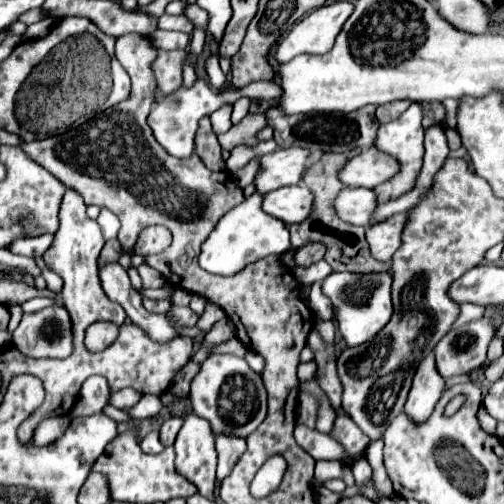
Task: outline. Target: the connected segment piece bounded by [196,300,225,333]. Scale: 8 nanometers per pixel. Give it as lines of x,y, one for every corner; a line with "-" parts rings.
207,300
205,310
199,317
196,325
206,333
211,329
211,326
213,326
217,320
221,320
223,316
225,316
225,312
221,312
221,308
219,308
217,304
213,304
213,302
209,302
209,300

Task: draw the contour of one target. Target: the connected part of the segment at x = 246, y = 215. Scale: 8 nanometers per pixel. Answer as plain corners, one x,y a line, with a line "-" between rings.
255,192
245,202
229,210
213,228
213,232
207,236
207,240
201,246
199,254
199,266
211,274
223,274
231,276
241,272
245,266
265,258
267,254
285,254
291,250
289,242
289,228
285,222
277,220
275,216
269,216
263,208
263,194

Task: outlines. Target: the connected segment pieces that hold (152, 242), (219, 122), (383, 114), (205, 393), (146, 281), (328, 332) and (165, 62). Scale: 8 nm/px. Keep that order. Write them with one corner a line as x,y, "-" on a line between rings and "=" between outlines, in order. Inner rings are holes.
147,226
133,248
133,254
139,256
149,256
149,254
159,254
171,244
171,232
161,226
=
231,106
219,108
219,110
213,112
209,118
211,118
213,130
215,130
217,134
223,134
223,132
227,132
227,130
233,126
233,124
231,124
=
393,102
393,104
383,104
381,108
377,108
377,120
381,124
397,120
397,116
401,116
405,112
405,108
409,106
409,102
=
211,354
191,384
193,412
211,422
213,432
235,434
247,438
265,420
267,390
257,372
249,368
245,358
235,354
=
143,264
143,266
139,266
137,270
139,270
139,276
143,278
143,286
145,286
145,288
163,288
165,278
163,278
155,268
=
317,322
315,324
315,330
323,336
323,340
329,344
329,342
333,342
333,338
335,338
335,332
337,332
337,328
335,328
335,324
333,322
=
159,50
159,56
155,60
155,76
159,80
155,98
161,98
161,96
167,96
169,92
175,92
183,84
181,64
183,64
185,57
186,51
183,50
173,50
173,52

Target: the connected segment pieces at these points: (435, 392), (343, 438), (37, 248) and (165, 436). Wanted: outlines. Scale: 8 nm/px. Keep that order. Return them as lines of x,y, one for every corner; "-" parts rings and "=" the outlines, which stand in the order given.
429,352
417,366
413,386
411,386
409,398
405,402
405,412
417,422
427,420
443,390
445,390
445,380
437,372
435,354
=
347,414
337,416
331,436
339,440
351,456
359,456
369,446
369,438
361,432
361,428
357,428
357,424
353,424
353,420
349,420
=
43,234
35,238
15,238
7,246
7,250
13,254
23,254
23,256
43,256
51,240
53,240
53,234
=
169,418
163,422
163,426
161,426
161,444
163,446
173,446
181,424
183,424
181,418

